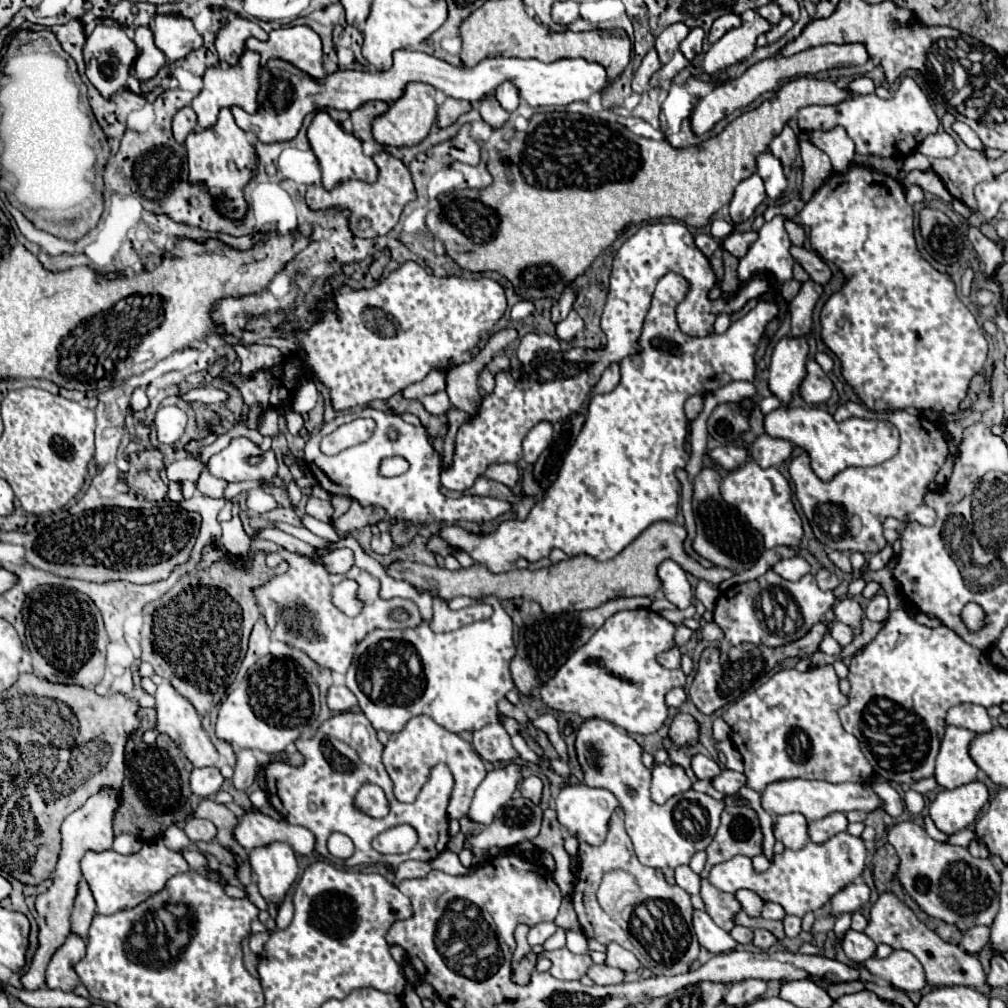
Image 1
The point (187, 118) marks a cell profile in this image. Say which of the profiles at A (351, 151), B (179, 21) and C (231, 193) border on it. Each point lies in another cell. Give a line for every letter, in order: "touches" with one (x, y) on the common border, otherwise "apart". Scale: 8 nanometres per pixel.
A: apart
B: apart
C: touches (188, 135)

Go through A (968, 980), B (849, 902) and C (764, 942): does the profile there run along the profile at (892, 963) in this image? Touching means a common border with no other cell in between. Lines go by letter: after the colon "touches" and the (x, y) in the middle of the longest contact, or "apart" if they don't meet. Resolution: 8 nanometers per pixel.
A: touches (917, 959)
B: apart
C: apart

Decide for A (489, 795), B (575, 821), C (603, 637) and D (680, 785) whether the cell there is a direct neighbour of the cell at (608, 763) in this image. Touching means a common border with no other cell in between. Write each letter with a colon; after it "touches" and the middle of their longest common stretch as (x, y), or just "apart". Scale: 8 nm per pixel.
A: apart
B: touches (604, 788)
C: touches (611, 723)
D: touches (668, 799)

